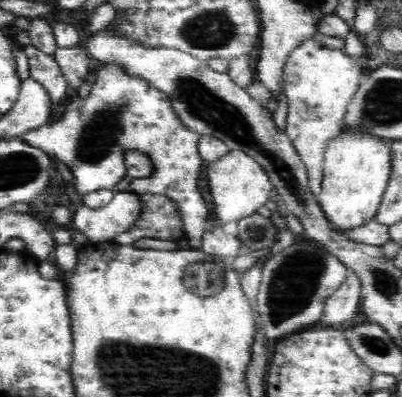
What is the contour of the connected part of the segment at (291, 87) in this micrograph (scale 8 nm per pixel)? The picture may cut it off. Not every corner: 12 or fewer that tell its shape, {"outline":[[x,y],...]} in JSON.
{"outline":[[319,36],[283,68],[285,133],[321,192],[360,58]]}

